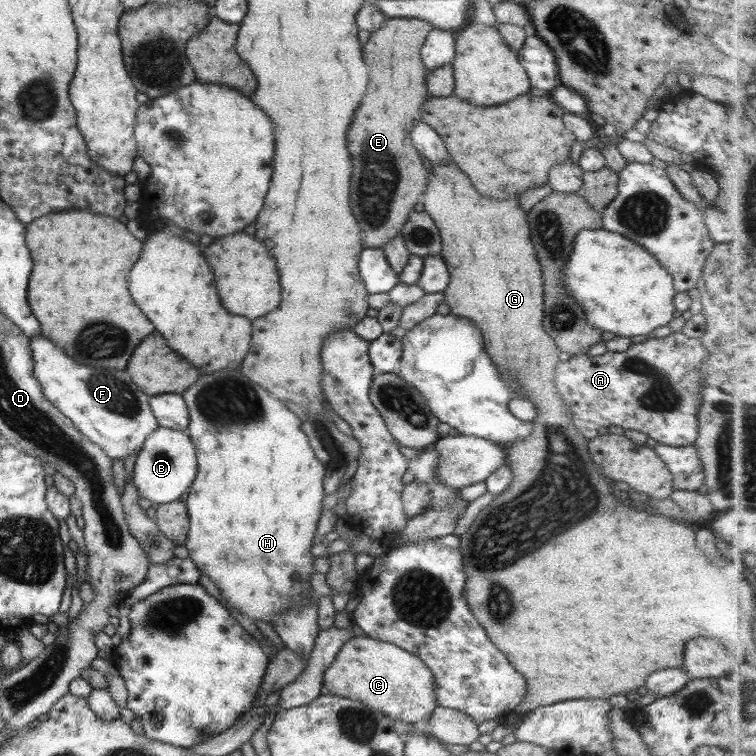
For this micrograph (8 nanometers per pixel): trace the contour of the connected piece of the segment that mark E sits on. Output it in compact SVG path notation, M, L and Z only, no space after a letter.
M385 18L381 28L369 33L362 47L362 59L367 67L367 90L347 128L347 150L353 166L349 182L349 206L361 229L361 244L364 248L382 248L397 235L413 211L412 205L421 199L426 188L428 173L412 145L409 130L421 120L421 105L429 97L425 85L426 68L420 58L420 49L431 29L431 24L419 18Z

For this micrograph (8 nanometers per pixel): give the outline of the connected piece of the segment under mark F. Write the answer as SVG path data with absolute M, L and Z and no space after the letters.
M41 334L28 340L33 361L32 373L43 397L64 414L86 440L99 446L111 461L123 460L125 456L140 450L145 437L158 424L148 404L149 397L135 387L125 369L75 364L63 354L63 350L55 348Z

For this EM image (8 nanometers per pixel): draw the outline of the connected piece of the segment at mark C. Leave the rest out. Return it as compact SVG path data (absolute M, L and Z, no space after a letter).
M357 634L339 647L331 664L323 670L321 686L328 690L329 695L357 700L365 706L383 712L385 716L391 716L394 721L402 720L403 723L410 722L419 725L429 718L429 714L435 710L436 706L435 685L431 676L431 671L417 658L417 655L413 656L395 644Z

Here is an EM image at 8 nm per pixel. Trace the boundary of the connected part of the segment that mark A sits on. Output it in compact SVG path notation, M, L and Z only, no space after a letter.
M679 331L663 338L653 338L641 344L630 344L623 352L610 352L597 356L587 353L563 357L555 364L554 380L569 421L586 439L597 435L599 428L619 426L624 430L637 430L667 446L693 445L697 438L697 408L700 405L700 390L703 380L699 376L699 364L707 358L707 350L701 341L684 336Z

